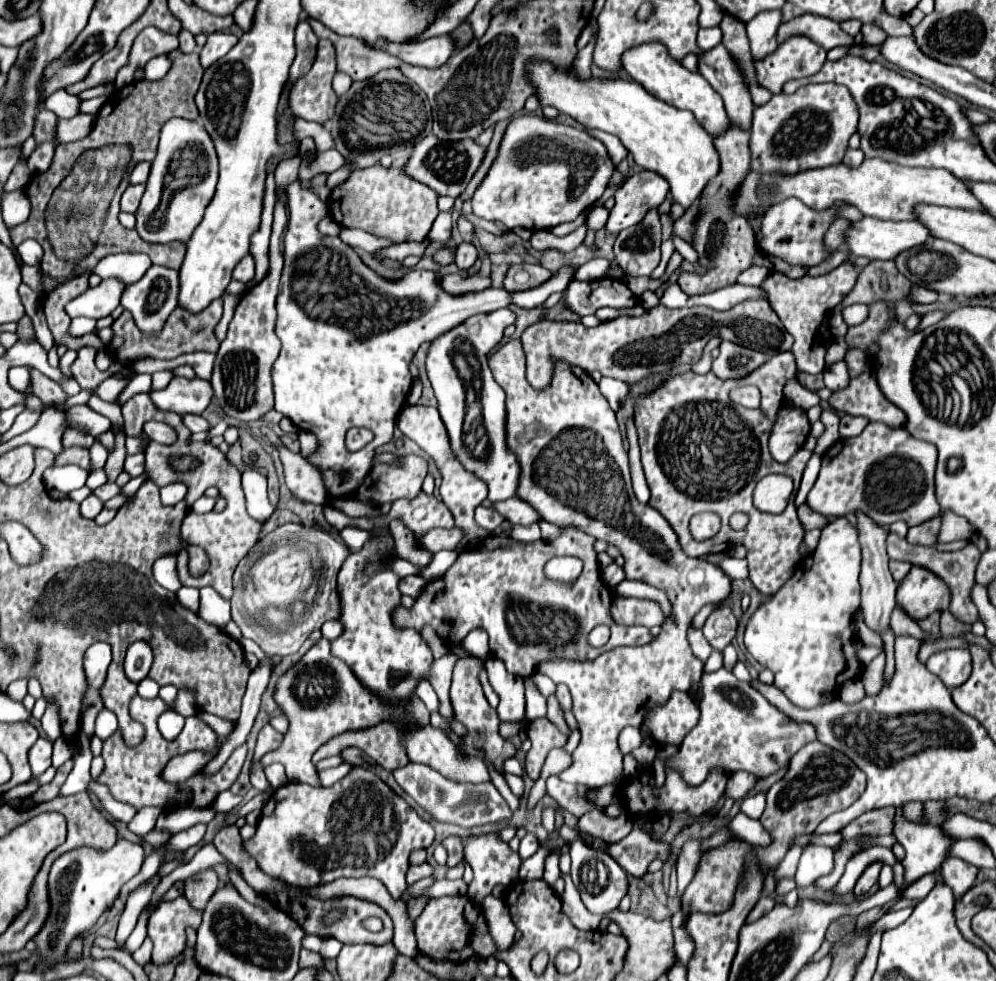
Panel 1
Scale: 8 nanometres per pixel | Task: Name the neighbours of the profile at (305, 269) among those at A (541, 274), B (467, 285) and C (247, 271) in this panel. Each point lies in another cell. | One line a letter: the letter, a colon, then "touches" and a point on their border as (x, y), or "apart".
A: touches (529, 288)
B: touches (463, 292)
C: apart

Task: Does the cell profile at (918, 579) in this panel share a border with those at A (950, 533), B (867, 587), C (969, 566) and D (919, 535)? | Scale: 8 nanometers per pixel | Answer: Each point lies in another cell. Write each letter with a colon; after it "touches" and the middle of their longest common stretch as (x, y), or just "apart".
A: apart
B: touches (895, 595)
C: touches (937, 577)
D: apart

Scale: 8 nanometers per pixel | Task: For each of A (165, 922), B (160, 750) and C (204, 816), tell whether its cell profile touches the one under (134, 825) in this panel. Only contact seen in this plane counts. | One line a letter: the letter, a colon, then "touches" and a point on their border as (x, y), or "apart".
A: apart
B: touches (152, 806)
C: touches (157, 818)

